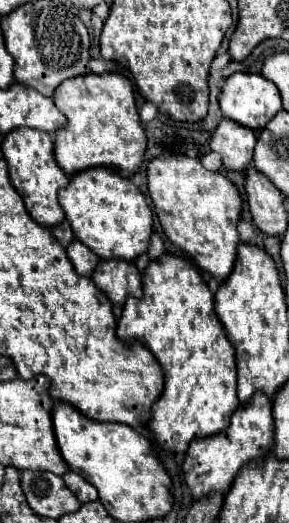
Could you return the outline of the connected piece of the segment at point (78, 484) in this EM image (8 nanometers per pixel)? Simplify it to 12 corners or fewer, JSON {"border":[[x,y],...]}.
{"border":[[66,472],[66,486],[82,504],[98,500],[96,488],[76,472]]}

